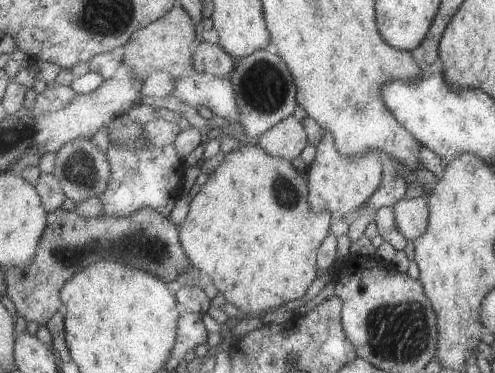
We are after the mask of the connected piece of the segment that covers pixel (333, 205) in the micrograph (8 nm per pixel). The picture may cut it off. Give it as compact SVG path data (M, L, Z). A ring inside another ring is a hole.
M327 132L316 148L316 155L305 174L308 179L309 204L315 212L341 211L351 220L359 210L378 191L386 167L386 156L381 151L369 151L362 157L348 157L336 147L333 133Z

